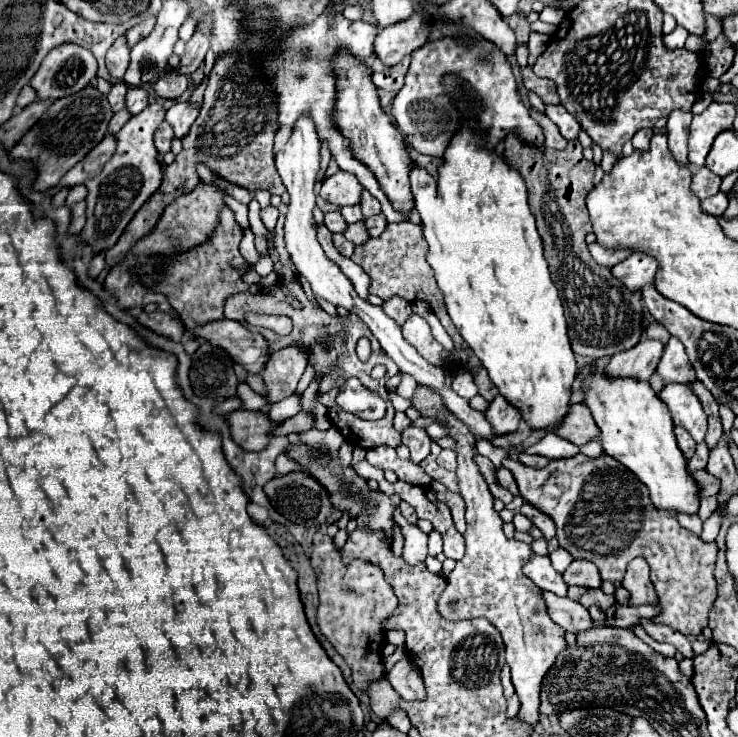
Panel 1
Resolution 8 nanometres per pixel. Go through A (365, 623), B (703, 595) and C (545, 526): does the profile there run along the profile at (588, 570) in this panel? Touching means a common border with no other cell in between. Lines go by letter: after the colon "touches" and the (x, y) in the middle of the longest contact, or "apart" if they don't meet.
A: apart
B: touches (593, 563)
C: apart

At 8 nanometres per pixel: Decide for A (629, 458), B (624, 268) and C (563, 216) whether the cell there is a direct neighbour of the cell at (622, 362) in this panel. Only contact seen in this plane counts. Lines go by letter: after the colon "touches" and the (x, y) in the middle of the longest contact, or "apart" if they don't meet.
A: touches (623, 377)
B: apart
C: touches (626, 349)

